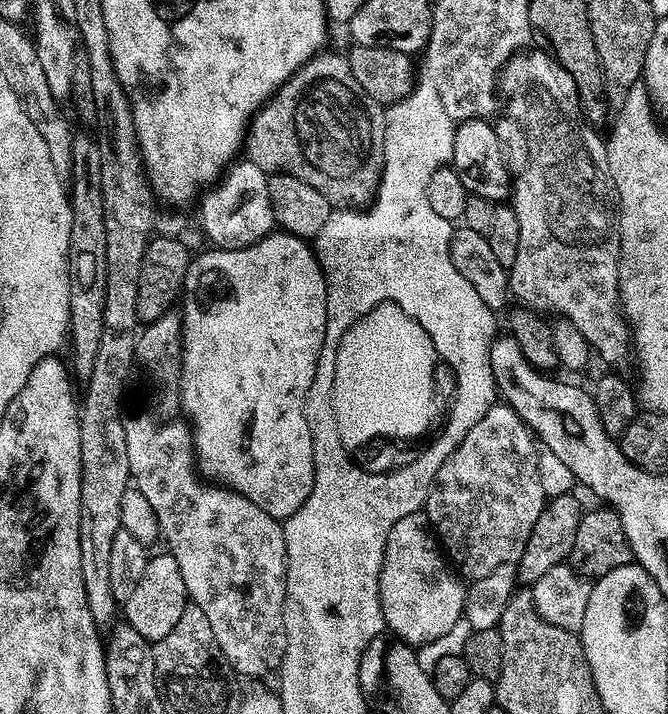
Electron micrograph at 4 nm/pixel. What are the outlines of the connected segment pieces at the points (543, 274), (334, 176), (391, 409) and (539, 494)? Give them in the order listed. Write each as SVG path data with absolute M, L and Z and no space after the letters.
M551 51L532 52L527 54L518 54L514 56L507 64L504 65L499 77L498 88L508 99L507 115L520 123L522 130L526 134L526 142L528 143L528 165L526 170L522 170L514 180L514 195L511 197L510 203L518 214L518 230L520 237L518 238L518 258L514 262L514 266L508 273L508 287L511 295L516 296L521 305L525 308L535 310L540 314L548 314L546 312L557 312L557 317L563 318L572 324L579 333L579 336L585 339L591 351L601 356L608 364L616 364L619 360L624 360L628 356L628 348L630 352L630 325L620 306L620 213L618 211L618 201L616 198L616 184L610 178L610 166L608 165L608 145L603 135L599 136L590 125L584 121L582 105L580 103L580 95L576 89L574 78L570 78L560 61L552 55Z
M321 51L312 59L305 61L284 84L275 89L274 95L271 97L273 100L253 118L252 124L250 120L246 128L246 156L247 159L253 160L263 172L269 174L284 172L287 176L302 178L302 182L306 182L306 186L314 186L314 190L318 190L318 194L322 194L322 198L329 200L337 209L359 209L375 197L376 188L380 184L380 172L384 169L384 108L377 100L370 98L370 94L366 94L366 90L362 90L362 86L358 86L358 82L351 76L352 71L348 65L347 55L340 53L339 56L336 52L328 51Z
M384 301L376 304L374 310L367 312L362 318L358 319L348 328L346 334L343 335L339 342L335 358L334 386L331 390L331 406L334 410L335 422L338 426L338 434L340 441L346 442L347 447L354 447L367 440L381 434L387 435L412 435L412 432L420 432L420 428L424 428L424 424L428 422L428 392L435 387L434 384L434 367L438 362L436 348L433 346L433 340L425 332L425 328L421 326L412 316L405 314L396 303Z
M503 402L493 404L490 410L462 438L462 442L448 455L446 462L438 470L428 491L428 501L423 511L427 513L427 523L434 533L439 547L446 553L451 567L465 581L486 578L494 566L516 564L538 514L542 514L546 497L539 478L538 441L532 430L524 425L517 412L511 411Z

